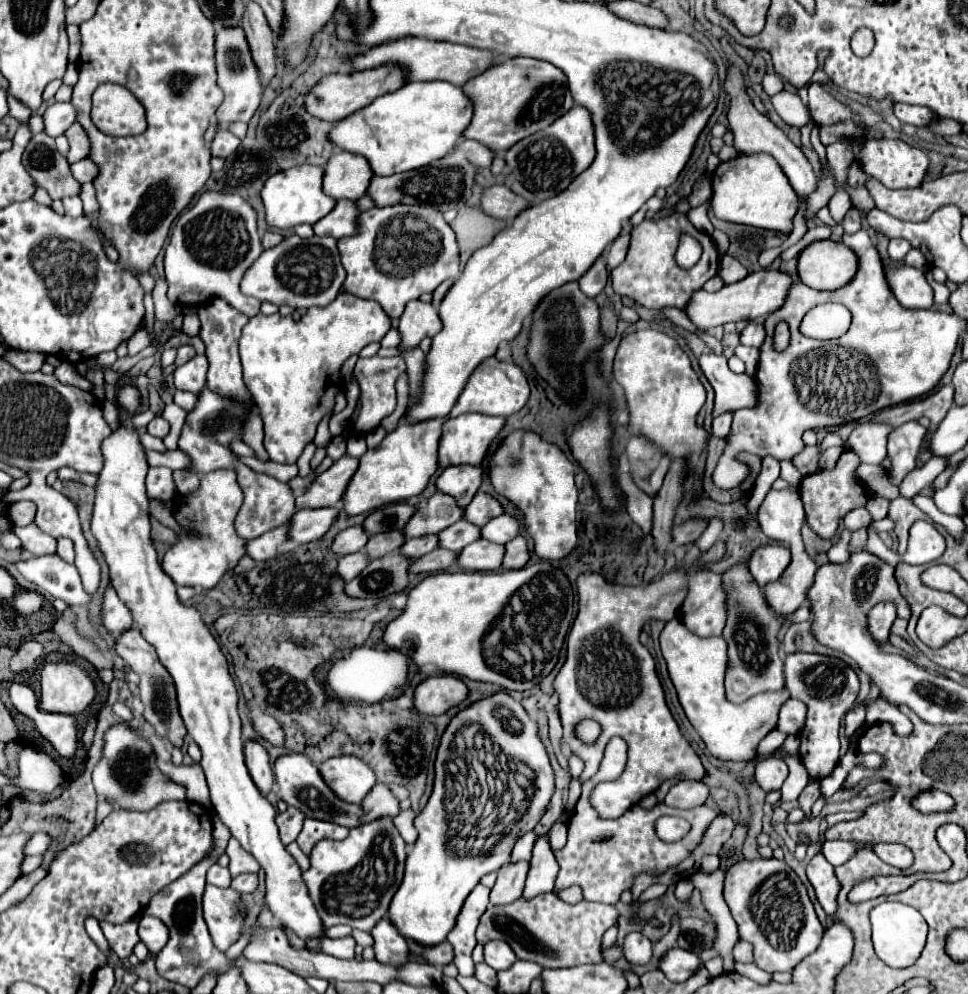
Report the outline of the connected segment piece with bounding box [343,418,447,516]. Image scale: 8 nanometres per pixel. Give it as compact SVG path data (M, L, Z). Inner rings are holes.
M431 418L413 424L399 424L393 432L385 436L381 446L367 450L367 454L361 458L359 470L351 478L351 484L343 496L343 510L355 516L391 502L407 500L411 498L411 494L421 494L439 468L437 448L445 420L447 418Z

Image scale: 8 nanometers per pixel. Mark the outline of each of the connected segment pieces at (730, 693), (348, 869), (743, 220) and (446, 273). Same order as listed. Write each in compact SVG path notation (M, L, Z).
M733 566L723 574L725 588L729 594L729 618L723 630L723 638L729 644L729 668L725 676L727 700L733 704L741 704L747 698L767 692L779 690L785 686L783 678L783 660L779 656L779 640L777 632L783 626L785 616L777 616L765 602L763 592L757 588L755 580L745 566Z
M383 818L363 824L363 828L353 828L341 842L321 840L311 852L311 866L303 872L303 880L325 930L347 924L369 932L387 914L401 886L403 868L405 840L393 826L393 820Z
M755 154L737 156L731 162L721 162L717 166L713 174L711 206L715 216L721 220L789 234L793 230L793 216L797 214L799 198L777 160L767 154Z
M407 204L371 208L359 216L359 234L341 238L337 244L347 270L343 290L379 302L389 318L401 318L407 302L433 292L443 280L459 276L455 232L435 208Z

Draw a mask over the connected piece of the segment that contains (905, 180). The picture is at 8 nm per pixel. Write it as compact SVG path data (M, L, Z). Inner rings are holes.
M875 138L865 142L859 152L859 160L863 164L865 174L879 178L887 188L891 189L917 188L921 186L929 170L929 156L921 148L909 146L907 142L895 138Z

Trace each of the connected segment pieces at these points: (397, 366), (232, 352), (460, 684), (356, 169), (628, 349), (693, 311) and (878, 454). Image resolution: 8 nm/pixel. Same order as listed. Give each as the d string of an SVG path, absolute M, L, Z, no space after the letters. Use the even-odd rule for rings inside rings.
M359 358L354 368L353 375L359 383L359 418L357 418L357 434L367 434L369 430L375 430L383 418L387 418L395 406L397 406L397 390L395 382L405 372L405 360L403 358Z
M209 300L207 304L199 306L199 320L201 320L201 340L207 346L207 358L209 358L209 372L207 372L207 388L219 396L227 396L231 400L237 400L241 404L247 404L251 400L251 394L243 382L241 374L241 362L239 362L239 352L237 352L237 342L241 338L243 326L249 322L249 318L225 300Z
M451 674L431 676L415 688L415 710L421 714L445 714L469 696L465 682Z
M339 150L325 166L323 190L333 198L359 200L365 196L371 176L373 170L369 162L363 160L363 156Z
M637 330L625 334L615 354L613 376L625 390L629 408L629 426L649 440L655 440L663 452L675 458L693 458L705 448L707 432L697 428L695 418L705 404L705 388L691 368L689 356L681 346L659 330Z
M763 268L763 270L757 270L757 272L749 274L741 282L723 286L719 292L705 292L705 290L695 292L695 296L691 298L691 304L687 308L687 316L693 320L693 324L699 330L723 326L727 322L755 320L755 318L773 314L779 308L783 308L783 304L789 296L789 288L791 288L791 276L787 272Z
M863 422L859 424L845 442L845 448L857 452L861 462L865 464L881 464L887 456L887 436L893 432L891 424L881 422Z

